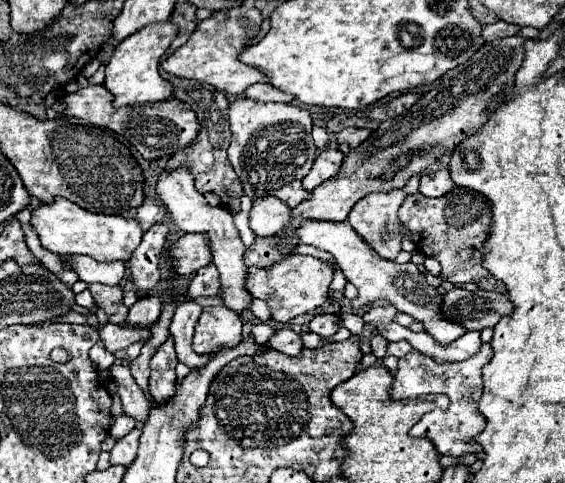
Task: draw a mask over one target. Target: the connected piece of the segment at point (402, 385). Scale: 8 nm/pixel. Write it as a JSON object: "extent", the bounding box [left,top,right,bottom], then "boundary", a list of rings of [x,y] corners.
{"extent":[390,344,490,457],"boundary":[[[482,344],[478,354],[464,362],[436,362],[418,350],[410,350],[404,358],[400,358],[394,384],[390,388],[392,400],[418,398],[424,394],[446,394],[452,400],[448,410],[428,412],[422,416],[422,420],[412,426],[410,434],[430,438],[442,456],[460,457],[470,452],[482,452],[482,446],[474,438],[486,428],[486,420],[478,412],[478,400],[482,398],[482,366],[490,358],[490,344]]]}

